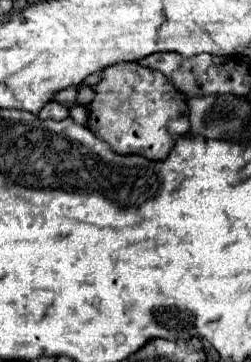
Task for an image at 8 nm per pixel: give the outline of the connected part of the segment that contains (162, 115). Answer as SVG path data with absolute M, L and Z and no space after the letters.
M117 62L105 68L89 108L89 130L105 140L117 154L141 154L149 160L163 160L169 156L173 142L189 132L183 94L161 72L137 62Z

